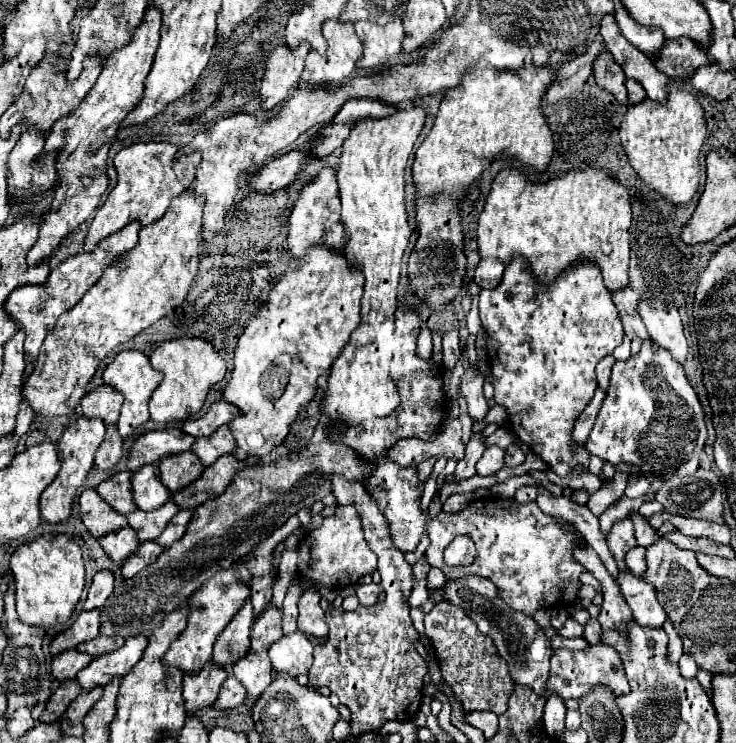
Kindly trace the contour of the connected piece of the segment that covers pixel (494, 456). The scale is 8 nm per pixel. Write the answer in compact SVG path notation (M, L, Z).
M490 446L490 448L486 448L484 456L478 460L476 474L480 474L480 476L492 476L502 466L504 466L504 450L500 450L498 446Z

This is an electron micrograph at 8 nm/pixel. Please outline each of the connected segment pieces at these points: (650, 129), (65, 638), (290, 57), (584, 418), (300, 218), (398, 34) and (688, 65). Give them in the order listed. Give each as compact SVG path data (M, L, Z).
M680 88L668 90L666 104L658 104L646 98L644 102L630 106L620 126L622 148L638 178L676 206L688 204L698 190L700 180L698 158L706 134L708 130L702 106L698 104L692 92Z
M94 608L94 610L86 610L86 612L82 612L78 618L76 618L76 622L68 628L68 630L64 630L64 632L60 632L54 640L52 640L52 644L50 644L50 652L52 654L60 654L60 652L64 652L64 650L68 650L68 648L76 648L80 642L86 642L86 640L92 640L92 638L96 638L100 634L100 610L98 608Z
M308 42L300 44L294 50L288 50L286 44L274 48L270 58L266 60L266 74L262 78L262 88L260 88L264 110L272 112L280 102L288 100L290 90L298 84L302 76L308 52L310 52Z
M598 388L596 394L594 394L594 398L590 400L588 408L584 408L584 412L576 418L576 424L574 424L574 430L572 430L572 446L574 448L582 448L584 446L584 442L586 442L586 438L588 438L592 426L594 426L594 420L598 416L598 410L602 406L604 396L606 394Z
M324 168L310 184L304 186L300 198L294 204L294 210L288 218L290 234L288 248L294 258L304 258L312 246L326 246L330 250L344 250L344 228L340 224L340 196L338 182L332 168Z
M396 18L388 22L386 26L370 24L370 22L358 22L354 24L364 54L360 58L360 66L380 66L384 68L394 56L400 54L404 40L404 28L402 19Z
M676 38L668 40L658 56L654 60L656 67L669 78L686 78L692 70L698 70L702 66L710 66L710 58L706 48L696 44L690 38Z

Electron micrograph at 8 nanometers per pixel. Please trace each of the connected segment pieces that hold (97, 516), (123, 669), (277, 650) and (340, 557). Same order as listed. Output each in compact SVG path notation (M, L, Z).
M84 490L80 496L80 512L82 522L90 530L94 538L102 538L104 534L112 530L120 530L128 526L126 516L120 516L110 504L106 504L104 498L96 490Z
M134 636L124 642L124 646L116 648L116 652L108 652L108 656L94 658L78 676L78 684L84 690L90 690L94 686L106 686L114 676L124 676L142 656L146 648L148 638L146 636Z
M302 632L282 636L268 648L268 656L276 674L284 672L292 678L306 674L312 666L312 644Z
M340 506L336 514L326 516L322 526L308 532L306 538L298 544L298 570L296 576L300 580L308 580L318 586L328 588L342 588L354 586L364 574L372 574L376 570L376 554L368 548L360 516L352 506Z

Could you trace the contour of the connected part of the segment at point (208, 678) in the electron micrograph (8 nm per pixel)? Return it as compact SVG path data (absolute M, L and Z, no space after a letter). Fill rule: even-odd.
M212 662L204 664L196 676L184 676L184 702L188 714L196 714L200 708L214 704L224 680L226 672L222 668L216 668Z

